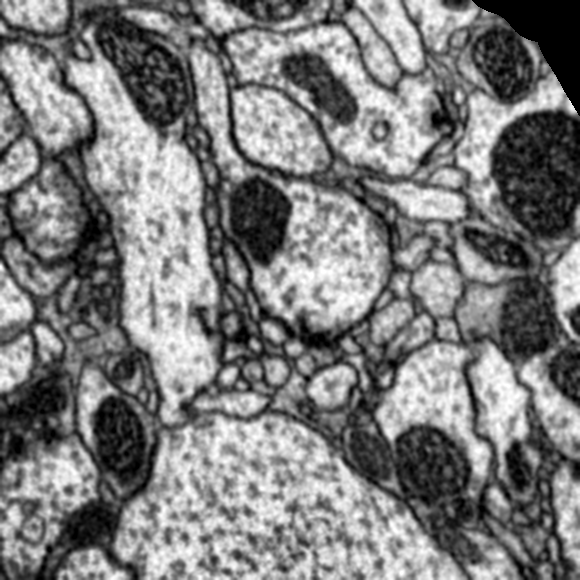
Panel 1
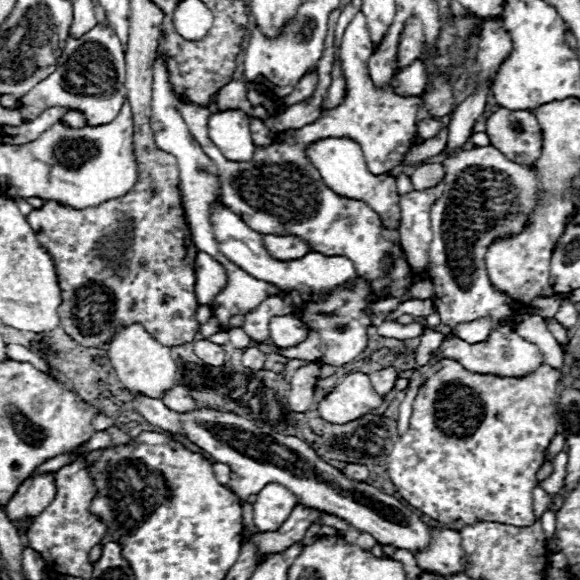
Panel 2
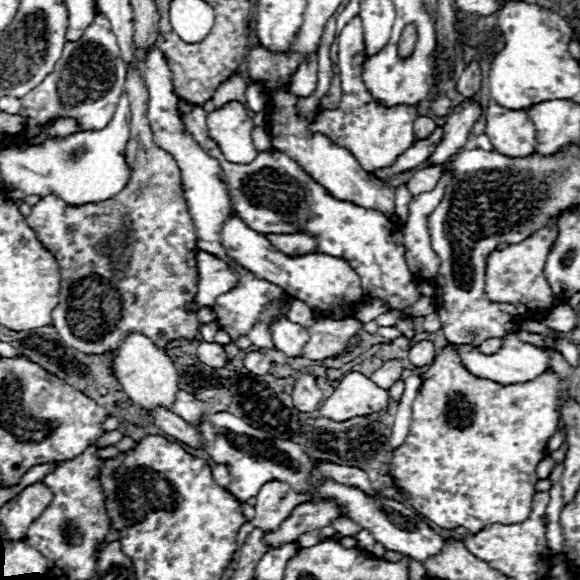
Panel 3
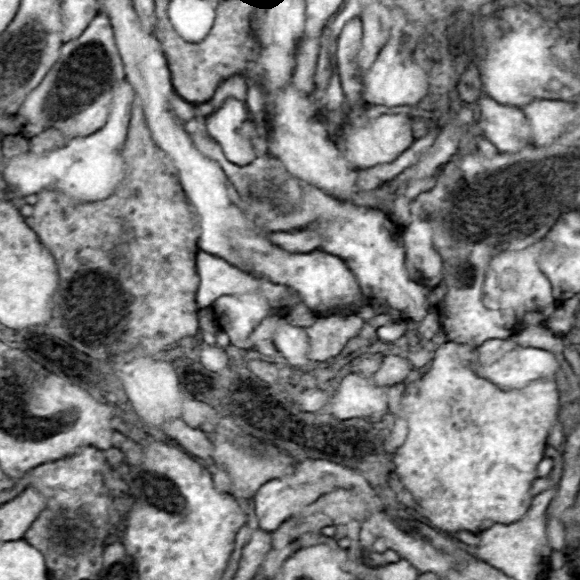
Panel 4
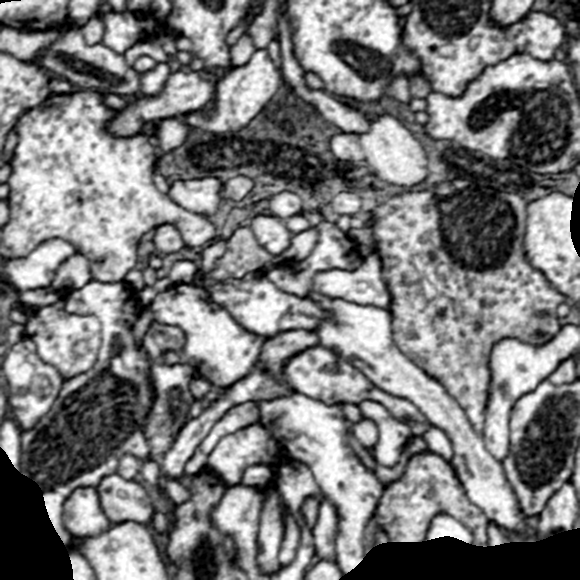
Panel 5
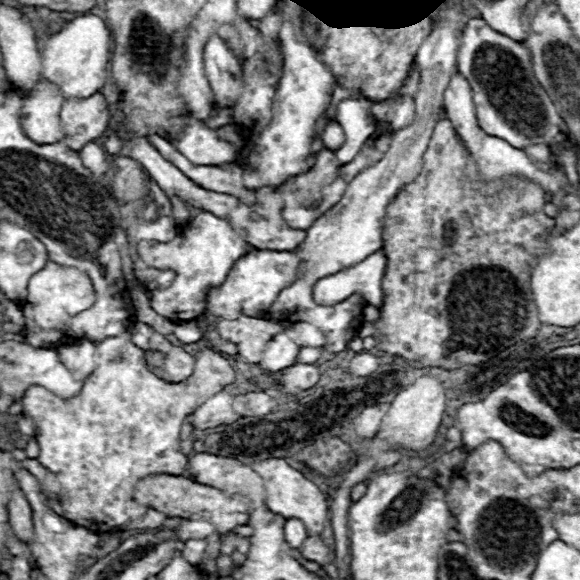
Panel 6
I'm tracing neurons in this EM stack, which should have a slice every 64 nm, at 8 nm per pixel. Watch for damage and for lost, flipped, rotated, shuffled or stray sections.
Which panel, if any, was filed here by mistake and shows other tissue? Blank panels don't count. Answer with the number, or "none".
1

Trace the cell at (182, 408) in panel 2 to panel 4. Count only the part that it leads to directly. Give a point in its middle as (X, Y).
(196, 414)

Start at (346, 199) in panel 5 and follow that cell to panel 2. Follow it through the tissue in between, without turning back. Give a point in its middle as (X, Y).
(214, 355)

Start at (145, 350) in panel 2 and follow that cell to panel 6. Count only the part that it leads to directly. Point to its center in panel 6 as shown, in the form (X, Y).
(412, 422)

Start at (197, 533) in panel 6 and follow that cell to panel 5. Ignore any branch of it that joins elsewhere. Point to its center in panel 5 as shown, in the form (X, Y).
(150, 81)

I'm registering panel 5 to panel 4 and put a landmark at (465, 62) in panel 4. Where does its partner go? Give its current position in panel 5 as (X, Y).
(170, 551)

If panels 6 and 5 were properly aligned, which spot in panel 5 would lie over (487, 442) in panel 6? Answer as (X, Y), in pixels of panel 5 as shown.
(449, 98)

